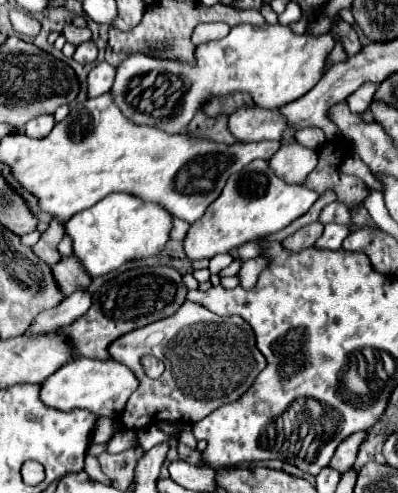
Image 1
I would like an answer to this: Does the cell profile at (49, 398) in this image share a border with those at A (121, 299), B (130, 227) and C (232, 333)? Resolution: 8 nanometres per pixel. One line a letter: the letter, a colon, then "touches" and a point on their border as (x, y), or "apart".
A: touches (91, 358)
B: apart
C: touches (134, 376)

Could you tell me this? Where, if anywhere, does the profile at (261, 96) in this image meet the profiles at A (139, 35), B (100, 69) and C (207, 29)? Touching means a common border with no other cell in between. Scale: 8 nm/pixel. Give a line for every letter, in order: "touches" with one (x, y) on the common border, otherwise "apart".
A: touches (166, 58)
B: touches (113, 79)
C: touches (215, 38)

